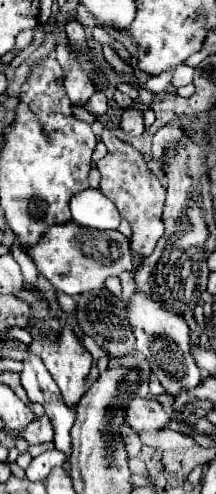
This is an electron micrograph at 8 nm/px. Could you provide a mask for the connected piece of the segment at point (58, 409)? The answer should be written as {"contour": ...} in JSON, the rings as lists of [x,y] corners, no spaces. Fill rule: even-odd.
{"contour":[[[27,355],[23,361],[21,371],[21,385],[27,391],[29,401],[41,403],[45,407],[45,415],[51,419],[51,425],[55,429],[55,449],[65,453],[65,457],[71,457],[71,427],[75,421],[75,411],[71,407],[65,407],[61,391],[57,383],[51,379],[51,373],[47,371],[45,363],[35,357]]]}

